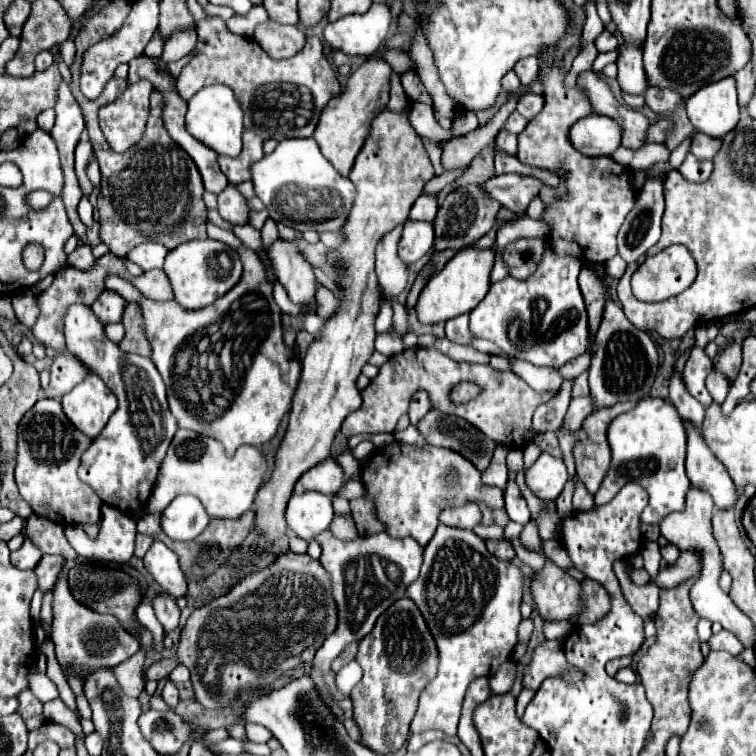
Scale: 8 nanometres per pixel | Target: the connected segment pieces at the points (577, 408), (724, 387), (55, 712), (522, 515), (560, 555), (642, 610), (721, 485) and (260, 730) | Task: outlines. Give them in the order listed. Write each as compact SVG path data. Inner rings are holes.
M581 396L581 398L573 398L571 406L567 410L565 416L565 428L569 432L577 432L581 428L581 422L585 420L585 416L589 416L593 412L593 396Z
M711 372L705 380L705 386L713 398L713 402L717 404L723 404L723 400L727 398L727 392L729 392L729 382L723 374L717 374L717 372Z
M51 700L51 702L43 704L43 708L45 708L45 710L43 710L43 716L45 716L47 720L53 720L53 722L57 722L57 724L67 726L73 734L83 734L79 720L75 718L73 710L69 710L69 708L63 704L63 700Z
M507 480L507 486L503 490L505 494L505 510L507 510L507 516L513 520L513 522L519 522L519 524L525 524L529 522L529 508L527 508L527 502L525 498L521 496L521 490L517 488L515 480Z
M545 540L543 542L545 554L559 566L559 568L571 568L573 564L569 562L569 556L563 552L563 546L557 540Z
M623 560L615 562L615 574L621 582L621 590L625 594L625 598L631 602L633 610L641 616L641 618L653 618L659 607L659 588L655 582L647 584L647 590L635 590L635 584L631 582L629 576L629 566Z
M683 420L685 432L687 432L687 476L693 486L707 490L713 496L715 508L723 510L735 504L735 486L729 478L725 466L715 458L711 448L705 444L699 430Z
M257 724L247 726L247 736L253 742L269 742L273 738L273 734L269 730L265 730L265 726L257 726Z

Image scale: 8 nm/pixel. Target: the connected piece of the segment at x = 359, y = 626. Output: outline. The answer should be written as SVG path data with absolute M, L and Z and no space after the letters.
M329 530L315 538L321 548L321 564L331 574L333 596L339 608L339 626L325 640L325 644L315 654L317 668L325 674L331 668L333 658L337 658L345 644L365 638L371 632L375 620L399 598L405 596L409 584L417 580L423 562L423 546L413 538L387 538L385 532L375 536L359 536L355 540L339 540Z

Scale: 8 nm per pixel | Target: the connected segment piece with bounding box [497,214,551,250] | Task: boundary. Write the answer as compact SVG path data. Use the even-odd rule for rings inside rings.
M523 214L521 220L517 220L517 222L509 224L509 226L503 226L499 230L497 246L499 246L499 250L503 250L507 242L529 236L529 234L537 234L539 240L547 240L551 236L551 230L549 230L549 226L545 226L545 222L535 222L527 214Z

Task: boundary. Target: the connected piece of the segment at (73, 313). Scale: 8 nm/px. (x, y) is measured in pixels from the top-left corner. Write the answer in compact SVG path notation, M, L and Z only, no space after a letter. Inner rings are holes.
M69 306L65 338L67 350L91 368L91 372L99 374L119 402L103 432L83 454L79 478L89 484L105 504L125 514L137 514L147 506L161 460L177 432L177 420L167 406L165 382L149 358L121 352L119 346L105 336L105 326L87 306Z

